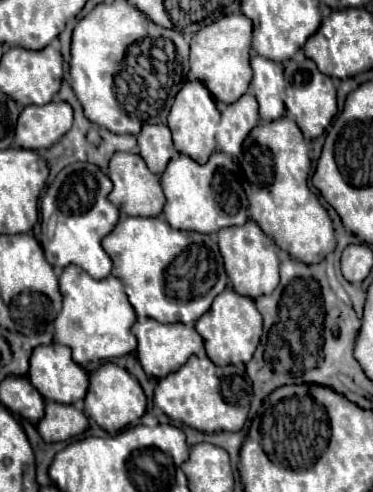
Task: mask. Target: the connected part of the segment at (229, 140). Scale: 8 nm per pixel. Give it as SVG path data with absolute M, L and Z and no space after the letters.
M245 93L237 103L225 105L221 111L221 123L217 131L217 145L223 153L237 155L241 151L247 133L257 125L259 111L253 93Z

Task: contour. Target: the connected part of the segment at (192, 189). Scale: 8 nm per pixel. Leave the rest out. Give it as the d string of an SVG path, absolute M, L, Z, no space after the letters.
M213 153L205 165L195 163L187 155L173 157L161 175L161 187L167 199L163 215L173 229L215 233L247 221L247 199L239 181L239 167L223 153Z

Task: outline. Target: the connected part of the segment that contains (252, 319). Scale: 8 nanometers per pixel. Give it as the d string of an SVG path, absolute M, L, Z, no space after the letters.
M227 287L221 295L215 297L213 307L195 323L195 329L203 337L205 351L215 365L219 365L219 367L241 365L253 357L253 353L261 341L263 317L257 311L253 299L243 297Z

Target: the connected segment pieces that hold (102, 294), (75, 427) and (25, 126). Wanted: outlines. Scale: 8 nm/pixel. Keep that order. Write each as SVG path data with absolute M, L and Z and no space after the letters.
M69 265L59 277L59 291L63 303L55 319L55 341L71 347L73 361L77 365L109 361L135 351L135 335L131 331L135 323L135 311L127 299L123 283L117 277L109 275L97 281L81 267Z
M53 403L45 405L45 417L37 423L37 431L47 443L67 441L87 429L87 417L73 405Z
M65 101L47 105L29 105L19 115L15 145L21 149L49 149L73 125L73 109Z

